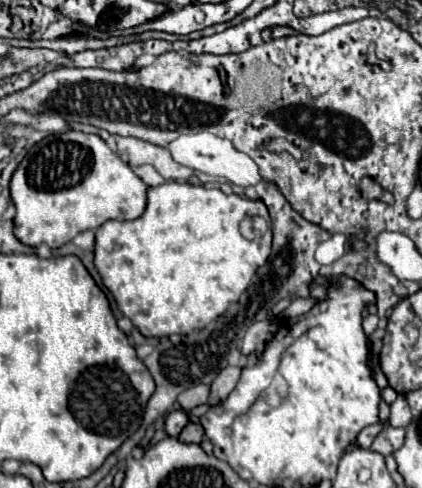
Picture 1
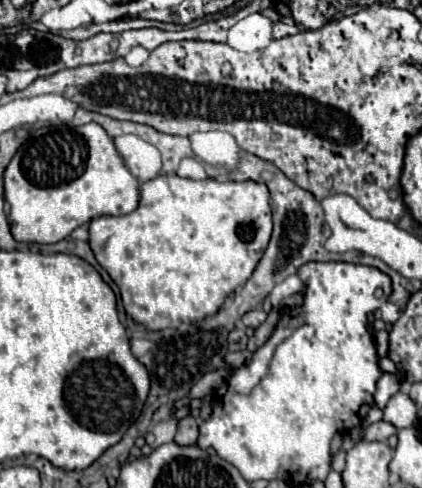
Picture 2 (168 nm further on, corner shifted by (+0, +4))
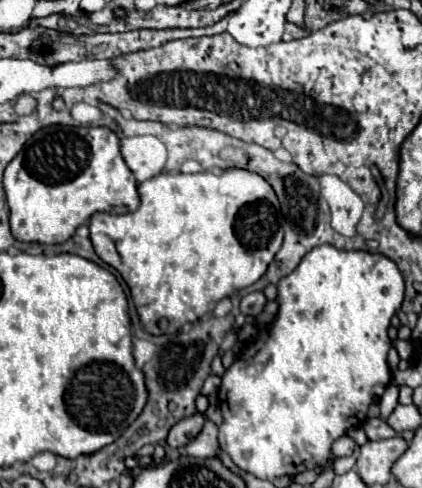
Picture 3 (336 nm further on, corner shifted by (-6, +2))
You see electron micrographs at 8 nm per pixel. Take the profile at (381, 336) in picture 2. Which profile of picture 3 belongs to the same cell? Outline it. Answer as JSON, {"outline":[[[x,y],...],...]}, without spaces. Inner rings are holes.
{"outline":[[[390,384],[388,390],[384,392],[384,396],[380,398],[380,418],[386,420],[396,406],[398,406],[398,386]]]}

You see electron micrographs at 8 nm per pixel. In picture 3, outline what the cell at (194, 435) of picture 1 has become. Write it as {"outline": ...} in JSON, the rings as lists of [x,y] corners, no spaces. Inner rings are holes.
{"outline":[[[194,414],[192,418],[186,418],[184,422],[178,422],[176,426],[172,426],[172,430],[168,432],[168,446],[172,448],[182,448],[184,444],[188,444],[200,430],[202,430],[204,418],[202,414]]]}

